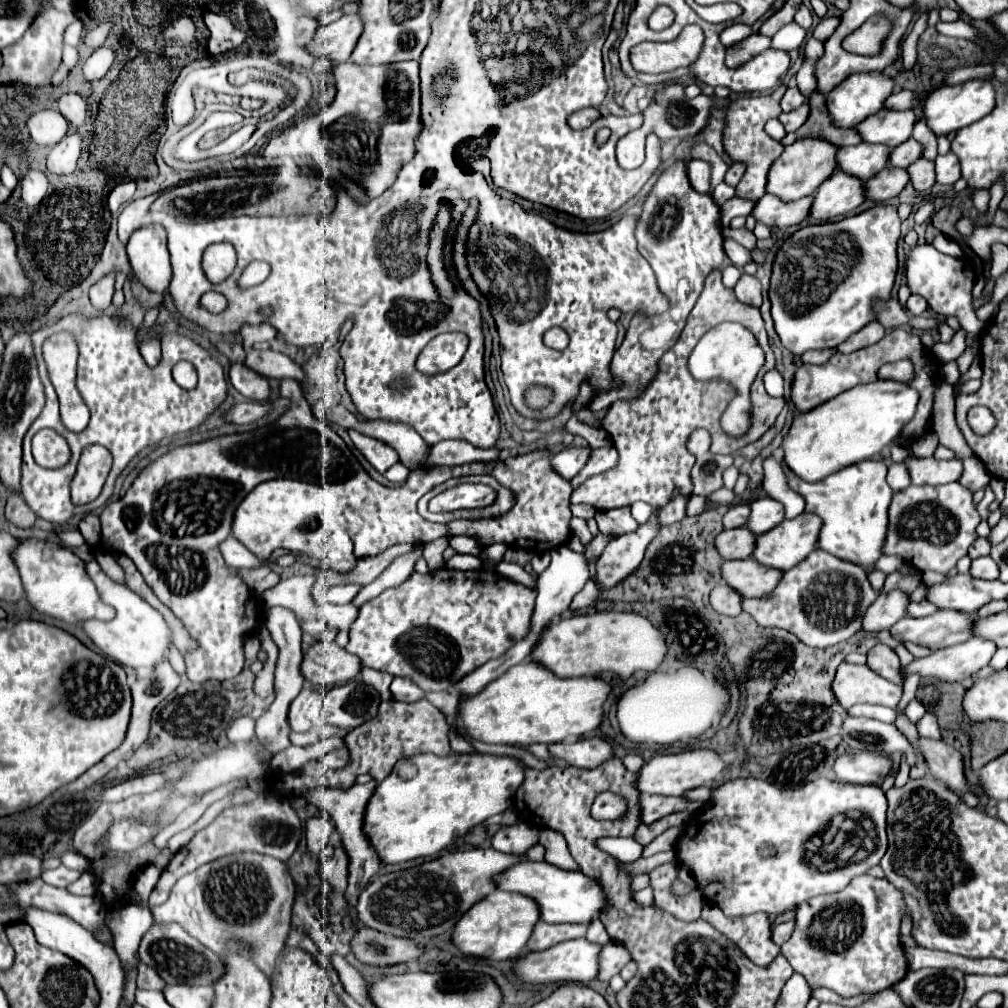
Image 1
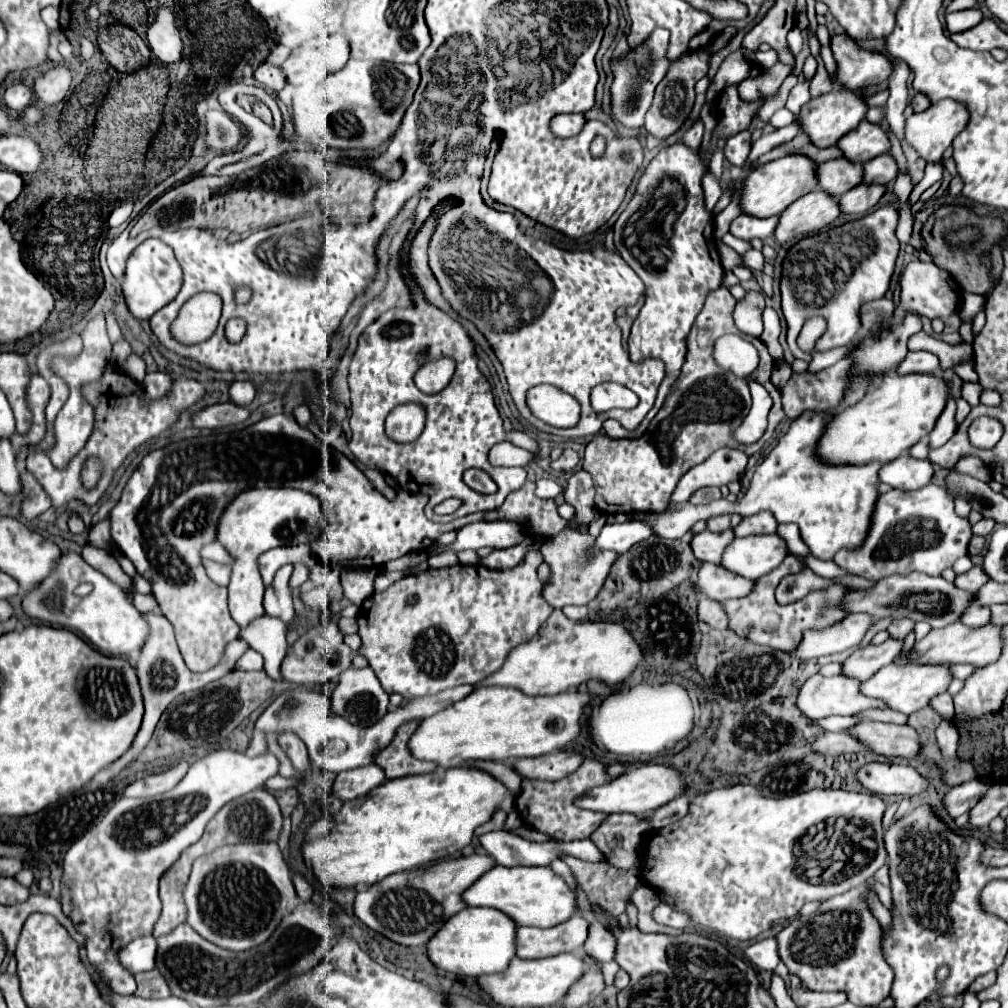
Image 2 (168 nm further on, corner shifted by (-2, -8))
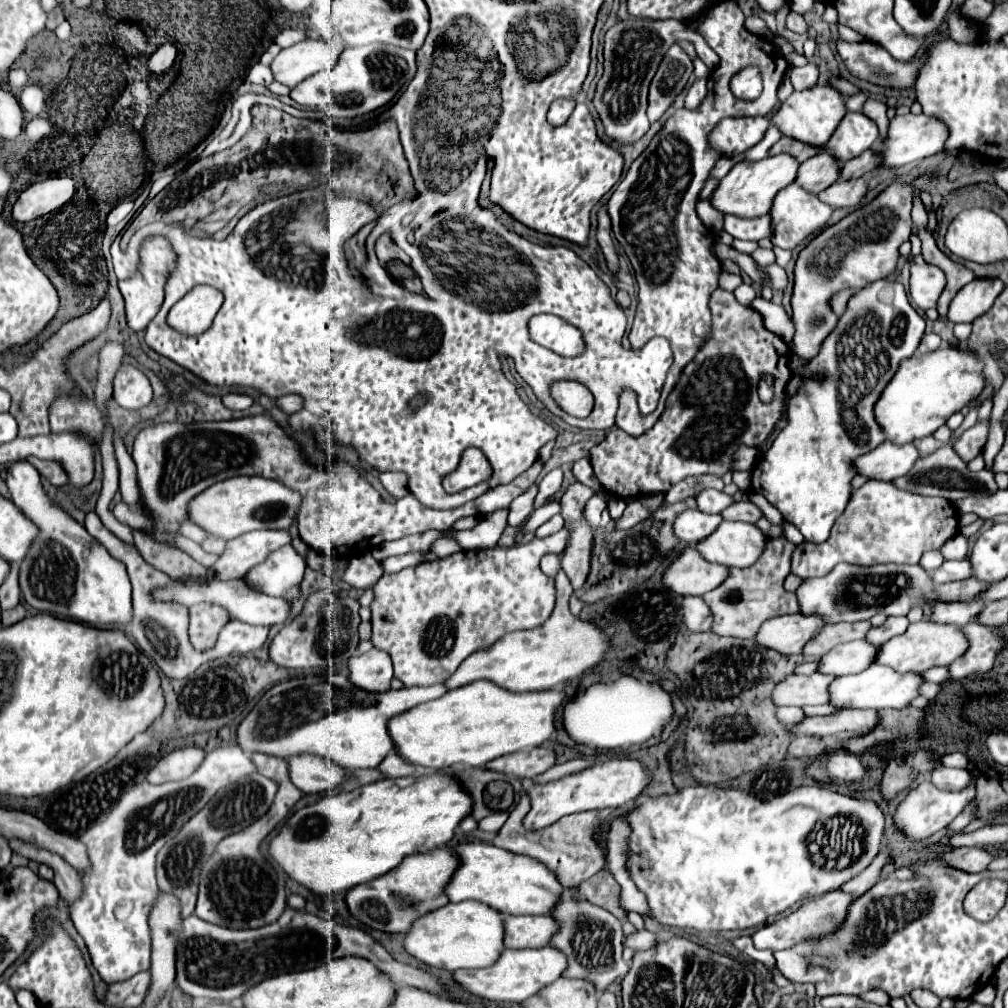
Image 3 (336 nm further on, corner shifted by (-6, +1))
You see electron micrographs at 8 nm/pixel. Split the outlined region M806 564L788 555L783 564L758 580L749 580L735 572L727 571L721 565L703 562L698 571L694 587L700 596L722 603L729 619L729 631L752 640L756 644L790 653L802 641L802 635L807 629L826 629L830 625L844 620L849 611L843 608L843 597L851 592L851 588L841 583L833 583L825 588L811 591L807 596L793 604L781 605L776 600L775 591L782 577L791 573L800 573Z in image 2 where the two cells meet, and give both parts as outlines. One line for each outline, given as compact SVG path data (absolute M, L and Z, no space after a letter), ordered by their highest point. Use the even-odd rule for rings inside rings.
M788 555L778 568L755 580L755 588L751 589L748 596L723 602L723 611L726 611L729 619L729 631L736 632L756 644L790 653L799 645L799 641L802 641L802 635L807 629L826 629L844 620L849 611L843 608L843 597L851 592L851 588L845 584L833 583L816 589L793 604L781 605L776 600L775 591L780 579L791 573L800 573L805 565L796 556Z
M703 562L698 571L694 587L700 596L723 603L726 600L746 597L755 588L755 581L727 571L721 565Z

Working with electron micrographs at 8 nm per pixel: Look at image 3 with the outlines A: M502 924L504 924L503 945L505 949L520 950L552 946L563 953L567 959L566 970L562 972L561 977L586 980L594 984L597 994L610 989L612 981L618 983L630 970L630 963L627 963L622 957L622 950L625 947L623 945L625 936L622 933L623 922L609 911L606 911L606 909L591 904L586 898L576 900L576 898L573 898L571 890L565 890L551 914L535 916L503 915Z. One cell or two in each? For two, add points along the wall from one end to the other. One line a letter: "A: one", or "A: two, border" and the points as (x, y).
A: two, border (551, 914), (558, 925), (556, 932), (549, 940), (549, 945)

